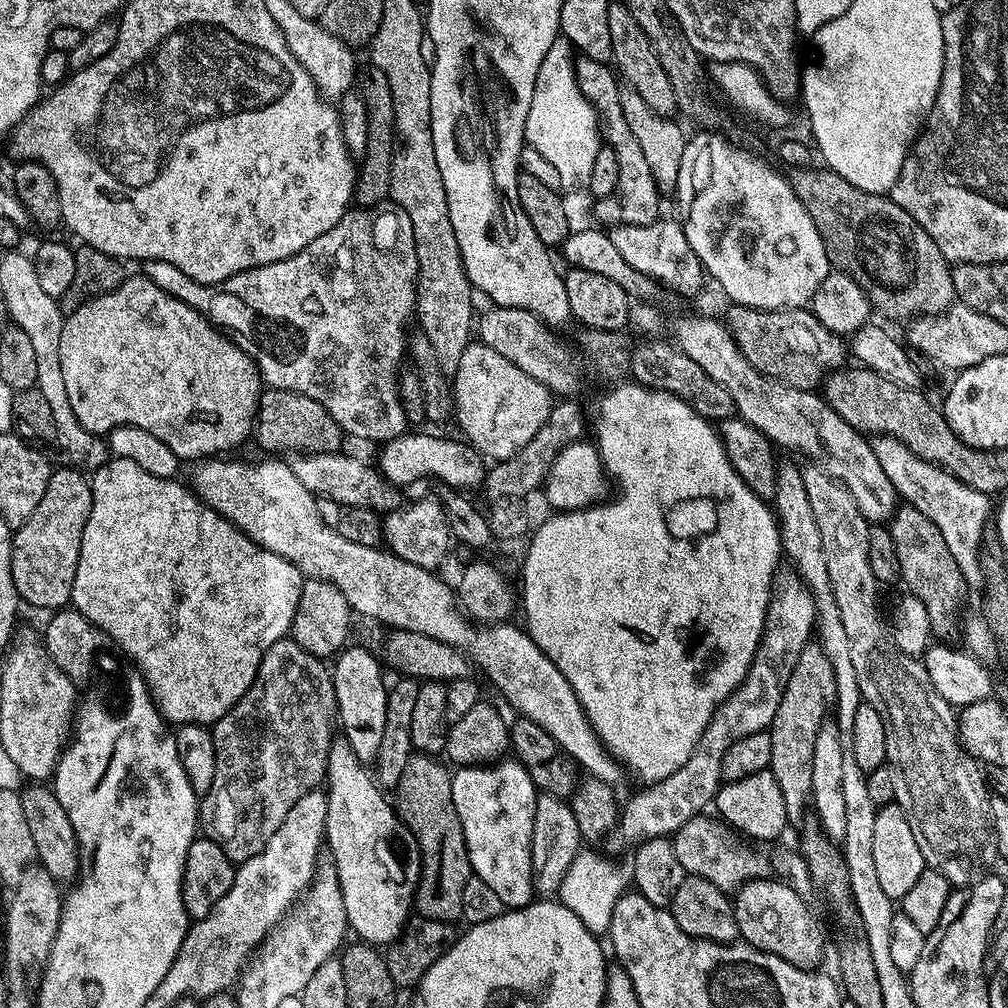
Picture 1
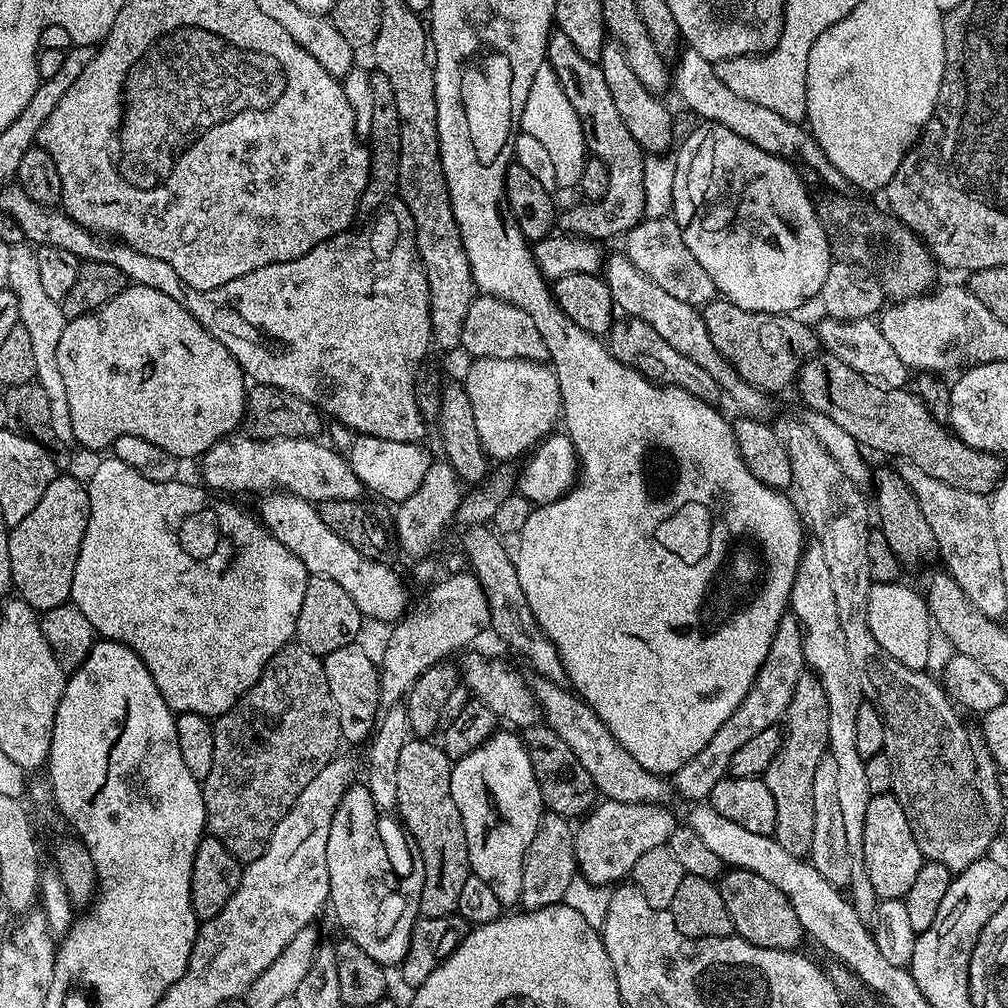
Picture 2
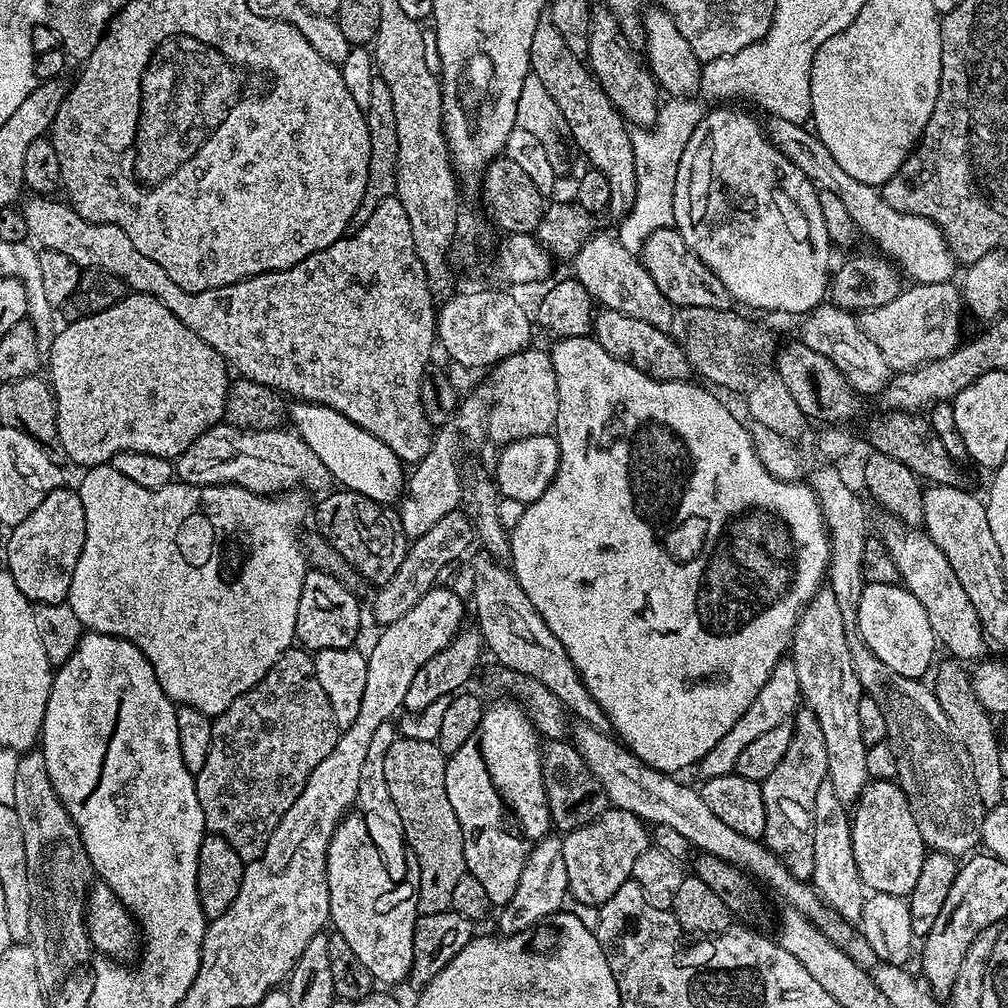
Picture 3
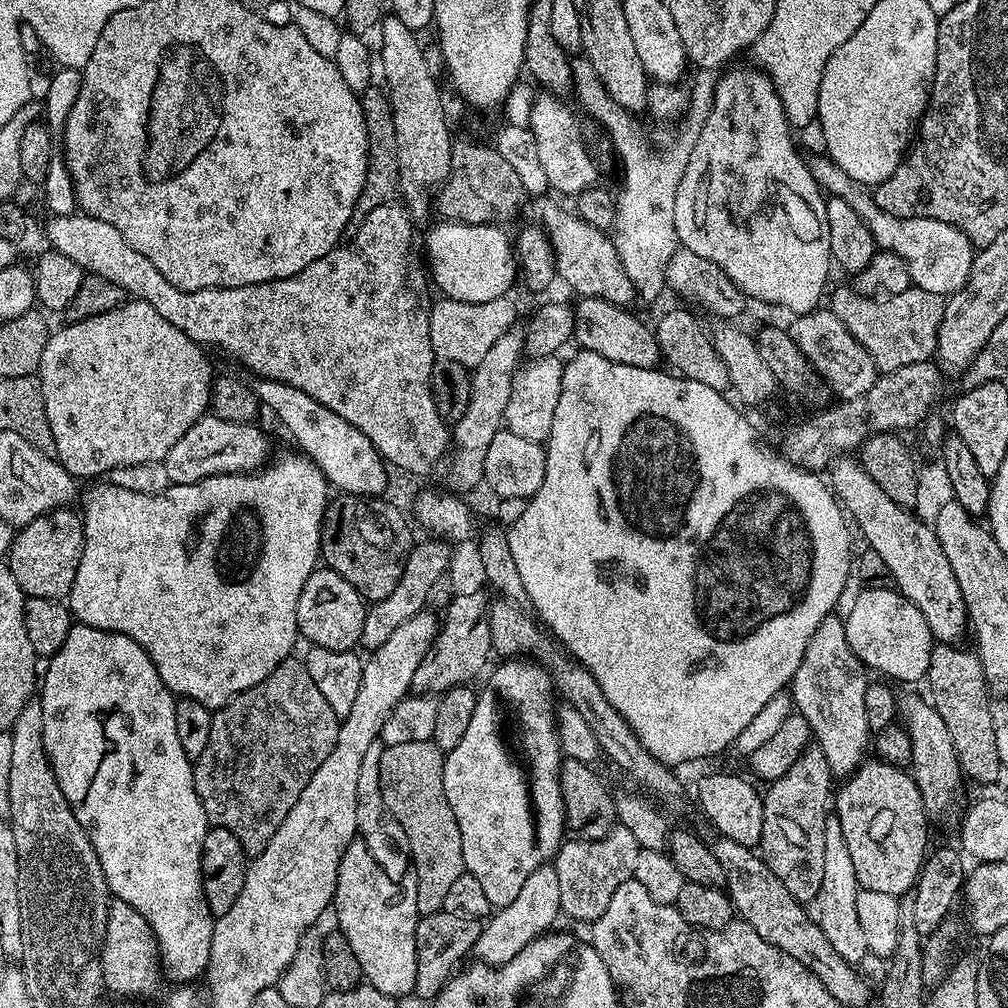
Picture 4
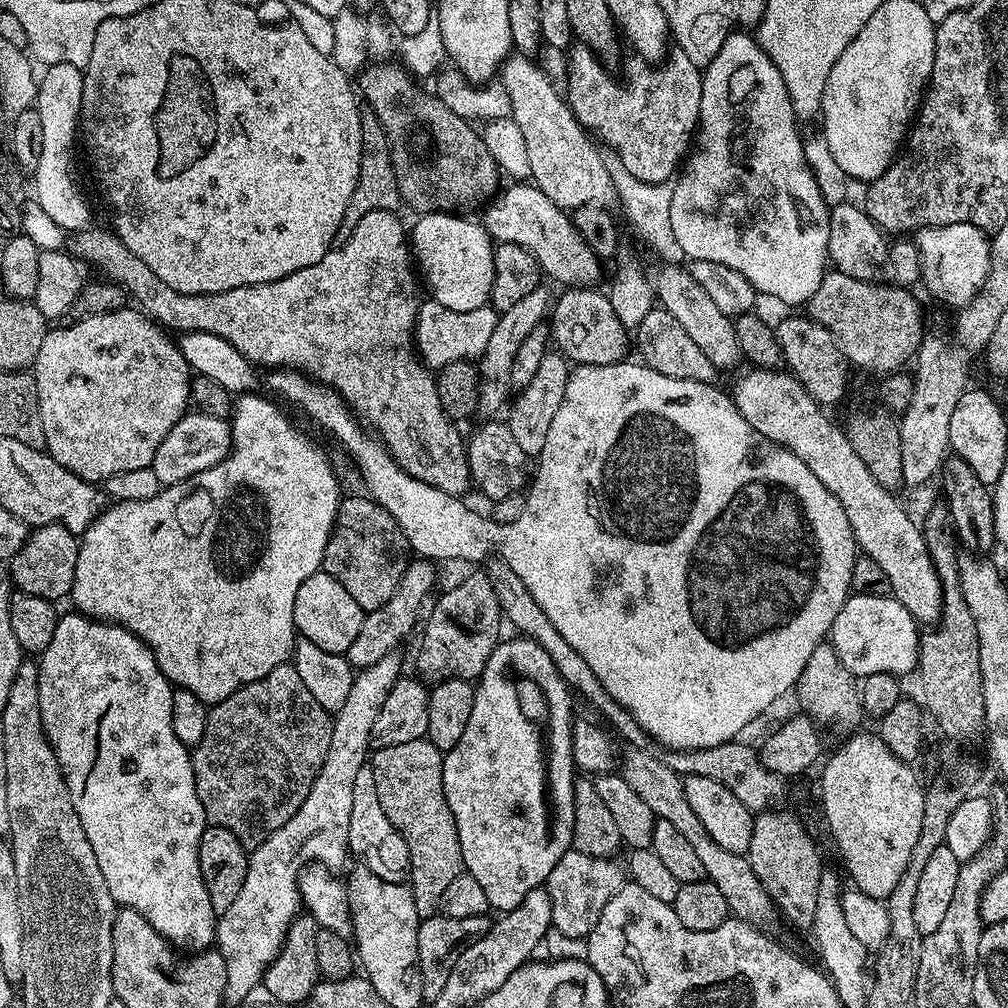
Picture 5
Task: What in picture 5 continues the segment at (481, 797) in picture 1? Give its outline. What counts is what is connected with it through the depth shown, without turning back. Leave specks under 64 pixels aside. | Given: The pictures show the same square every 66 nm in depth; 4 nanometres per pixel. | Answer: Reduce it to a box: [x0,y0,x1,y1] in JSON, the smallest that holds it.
[488,638,578,866]

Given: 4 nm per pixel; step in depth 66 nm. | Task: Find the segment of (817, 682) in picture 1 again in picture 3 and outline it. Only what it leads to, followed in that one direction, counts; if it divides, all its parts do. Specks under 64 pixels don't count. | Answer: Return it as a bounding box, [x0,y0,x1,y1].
[760,706,828,881]

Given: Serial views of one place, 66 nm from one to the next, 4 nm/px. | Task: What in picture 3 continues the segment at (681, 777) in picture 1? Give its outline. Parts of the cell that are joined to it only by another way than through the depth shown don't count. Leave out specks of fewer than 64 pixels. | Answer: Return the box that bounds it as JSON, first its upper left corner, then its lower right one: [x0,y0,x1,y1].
[562,658,801,906]

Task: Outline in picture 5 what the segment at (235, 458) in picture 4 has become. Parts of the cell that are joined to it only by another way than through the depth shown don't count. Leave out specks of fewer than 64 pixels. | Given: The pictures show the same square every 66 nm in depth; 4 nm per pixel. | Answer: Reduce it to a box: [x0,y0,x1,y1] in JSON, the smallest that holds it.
[151,410,234,485]

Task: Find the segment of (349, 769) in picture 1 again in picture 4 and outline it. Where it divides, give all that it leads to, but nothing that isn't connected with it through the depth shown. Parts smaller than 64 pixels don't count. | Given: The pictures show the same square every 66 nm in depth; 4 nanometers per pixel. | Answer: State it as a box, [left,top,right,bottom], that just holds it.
[334,838,418,998]

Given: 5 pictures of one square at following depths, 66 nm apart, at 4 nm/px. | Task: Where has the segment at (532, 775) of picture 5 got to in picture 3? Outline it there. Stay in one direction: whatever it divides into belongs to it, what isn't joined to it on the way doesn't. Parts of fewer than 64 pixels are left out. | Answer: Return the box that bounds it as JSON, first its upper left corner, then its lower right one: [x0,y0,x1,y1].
[446,744,524,906]

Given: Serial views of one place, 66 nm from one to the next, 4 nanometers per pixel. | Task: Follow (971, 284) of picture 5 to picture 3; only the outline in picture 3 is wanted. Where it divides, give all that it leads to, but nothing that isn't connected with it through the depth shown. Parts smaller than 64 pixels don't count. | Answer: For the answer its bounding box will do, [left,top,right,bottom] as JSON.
[766,116,958,284]

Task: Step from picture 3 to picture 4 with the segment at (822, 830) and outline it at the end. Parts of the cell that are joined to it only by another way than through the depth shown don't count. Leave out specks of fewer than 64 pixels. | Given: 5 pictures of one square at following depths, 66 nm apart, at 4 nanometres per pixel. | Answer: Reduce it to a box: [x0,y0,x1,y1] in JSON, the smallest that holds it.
[814,814,869,966]

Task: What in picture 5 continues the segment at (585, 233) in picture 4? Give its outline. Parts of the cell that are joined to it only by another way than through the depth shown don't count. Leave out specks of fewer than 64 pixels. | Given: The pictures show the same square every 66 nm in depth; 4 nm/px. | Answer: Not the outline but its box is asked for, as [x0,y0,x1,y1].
[482,182,602,288]

